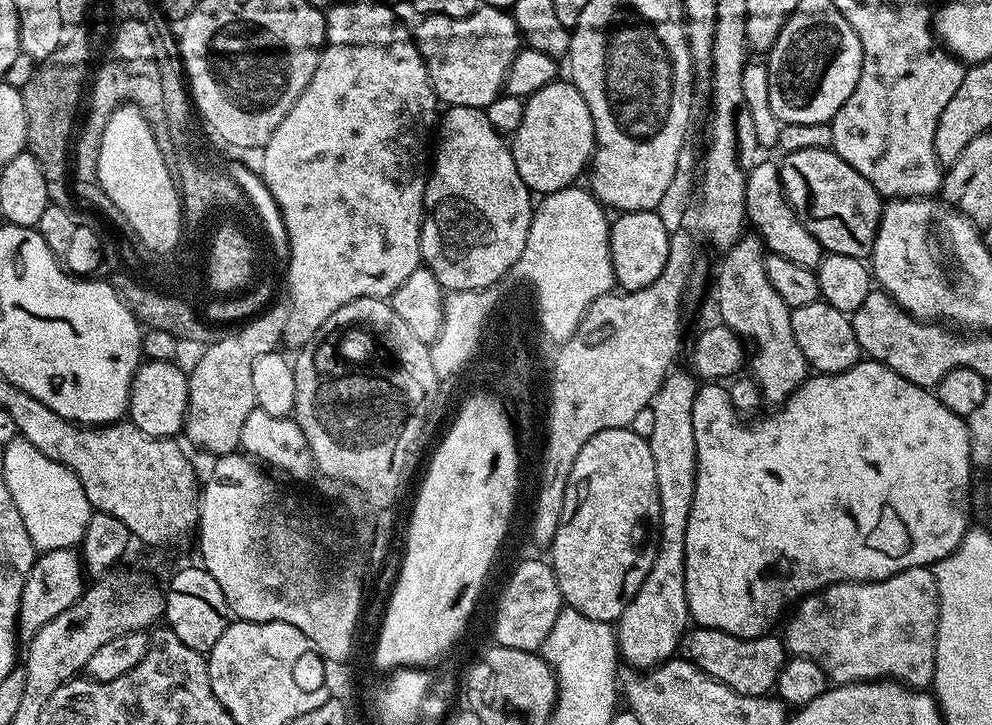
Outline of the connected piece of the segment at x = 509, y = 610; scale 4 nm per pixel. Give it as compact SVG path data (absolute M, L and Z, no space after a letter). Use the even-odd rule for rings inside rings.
M524 560L513 570L512 577L509 578L508 585L496 604L496 617L492 620L493 641L514 650L540 650L561 609L560 587L555 574L552 573L551 563Z

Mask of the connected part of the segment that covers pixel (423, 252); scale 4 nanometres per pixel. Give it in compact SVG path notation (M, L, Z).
M448 106L443 109L438 120L438 127L434 132L434 155L430 160L430 171L428 173L428 185L424 191L424 221L420 227L420 258L423 267L429 268L438 278L438 282L448 292L461 292L462 290L474 290L483 292L491 289L492 284L499 282L503 276L507 277L513 266L518 262L518 258L524 253L526 238L530 234L530 222L534 211L534 196L529 192L526 182L518 174L518 166L514 166L511 147L502 137L496 133L496 128L492 125L489 113L482 108L474 106Z

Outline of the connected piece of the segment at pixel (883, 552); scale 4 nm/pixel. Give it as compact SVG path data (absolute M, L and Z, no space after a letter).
M864 358L864 359L861 359L861 361L860 361L860 363L859 363L859 364L855 364L855 365L854 365L854 367L853 367L853 368L851 368L851 369L850 369L850 370L846 370L846 371L845 371L845 372L839 372L839 373L838 373L838 374L834 374L834 375L833 375L833 376L826 376L826 375L823 375L823 374L812 374L812 375L809 375L809 377L808 377L808 379L807 379L807 380L805 380L805 381L804 381L804 383L802 383L802 384L800 384L800 385L798 385L798 387L797 387L797 388L795 388L795 389L794 389L794 390L793 390L793 392L792 392L792 394L791 394L791 396L789 396L789 397L788 397L788 399L787 399L787 400L785 400L785 401L784 401L784 403L783 403L783 404L781 404L781 405L779 405L779 407L777 407L777 408L776 408L776 409L775 409L775 410L772 410L772 413L770 413L770 414L769 414L769 416L764 416L764 417L763 417L763 416L764 416L764 415L761 415L761 416L760 416L760 417L759 417L759 418L756 418L756 419L760 419L760 418L761 418L761 420L756 420L756 421L754 421L754 422L753 422L753 424L743 424L743 422L742 422L742 421L740 421L740 420L743 420L743 419L742 419L742 416L741 416L741 413L739 413L739 412L737 412L737 410L736 410L736 408L735 408L735 407L734 407L734 405L733 405L733 404L732 404L732 403L731 403L731 402L730 402L730 394L729 394L729 393L728 393L728 390L727 390L727 387L725 387L725 385L724 385L724 384L723 384L723 383L720 383L720 382L704 382L704 383L701 383L701 384L700 384L700 385L699 385L699 387L697 387L697 389L696 389L696 397L695 397L695 398L694 398L694 446L695 446L695 447L696 447L696 489L695 489L695 490L694 490L694 500L693 500L693 502L692 502L692 505L691 505L691 506L690 506L690 520L689 520L689 521L688 521L688 522L686 522L686 602L687 602L687 603L688 603L688 614L689 614L689 617L691 617L691 619L692 619L692 620L693 620L693 621L695 621L695 623L696 623L696 624L697 624L697 625L699 625L699 627L701 627L701 628L717 628L717 629L718 629L718 630L722 630L722 631L723 631L723 632L725 632L725 633L726 633L726 634L734 634L734 635L735 635L735 636L737 636L737 637L738 637L738 638L742 638L742 639L743 639L743 640L745 640L745 639L746 639L746 638L758 638L758 637L759 637L759 636L762 636L762 635L765 635L765 634L768 634L768 633L771 633L771 632L772 632L772 631L773 631L773 628L772 628L772 623L774 623L774 622L775 622L775 620L776 620L776 619L778 619L778 618L779 618L779 616L780 616L780 615L782 615L782 616L781 616L781 617L783 617L783 616L784 616L784 615L785 615L785 612L786 612L786 609L787 609L787 608L788 608L788 607L789 607L789 606L792 606L792 605L795 605L795 604L796 604L796 603L797 603L797 602L799 602L799 601L801 601L801 600L803 600L803 599L804 599L804 597L806 597L806 596L810 596L810 595L812 595L812 593L813 593L813 592L823 592L823 591L824 591L824 589L825 589L825 588L828 588L828 587L830 587L830 586L831 586L831 584L841 584L841 583L842 583L842 582L846 582L846 581L847 581L847 580L853 580L853 581L854 581L854 583L855 583L855 584L861 584L861 583L862 583L862 582L870 582L870 581L871 581L871 580L885 580L885 579L886 579L886 578L890 578L890 577L891 577L891 576L893 576L893 575L894 575L894 574L898 574L898 573L899 573L899 572L901 572L901 571L902 571L902 570L910 570L910 569L911 569L911 568L927 568L927 567L929 567L929 566L935 566L935 565L936 565L936 564L937 564L937 563L938 563L938 561L939 561L939 560L941 560L941 559L942 559L942 558L946 558L946 557L947 557L947 556L948 556L948 555L950 555L950 553L951 553L951 552L953 552L953 551L954 551L954 550L955 550L955 548L957 548L957 546L959 546L959 544L960 544L960 543L961 543L961 542L962 542L962 538L963 538L963 537L964 537L964 536L965 536L965 535L966 535L966 533L967 533L967 532L968 532L968 529L969 529L969 527L970 527L970 521L968 521L968 515L970 515L970 514L971 514L971 512L972 512L972 472L973 472L973 473L974 473L974 465L973 465L973 462L972 462L972 455L971 455L971 454L970 454L970 434L969 434L969 433L968 433L968 421L967 421L967 419L965 419L965 417L963 417L963 416L959 416L959 415L958 415L958 414L954 414L954 410L946 410L946 406L942 406L942 402L938 402L938 398L937 398L937 397L936 397L936 393L935 393L935 391L932 391L932 390L929 390L929 389L927 389L927 388L923 388L923 387L922 387L922 386L918 386L918 385L917 385L917 384L915 384L915 383L914 383L914 382L910 382L910 381L909 381L909 380L907 380L907 379L906 379L906 378L902 378L902 374L894 374L894 370L890 370L890 369L889 369L889 368L888 368L888 367L886 367L886 365L885 365L885 364L880 364L880 363L878 363L878 362L877 362L877 361L876 361L876 360L874 360L874 359L871 359L871 358Z

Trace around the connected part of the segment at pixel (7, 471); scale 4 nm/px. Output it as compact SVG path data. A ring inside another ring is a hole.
M22 438L3 445L2 452L2 475L6 478L10 498L14 498L14 506L18 506L18 514L22 514L30 542L34 542L40 552L75 549L86 534L86 526L94 511L86 498L86 490L82 490L82 482L78 482L69 468L59 464L57 460L46 458L42 450L30 446L30 442Z

